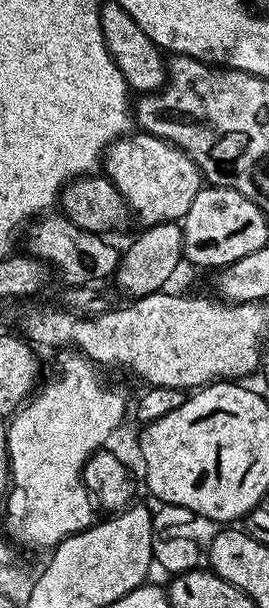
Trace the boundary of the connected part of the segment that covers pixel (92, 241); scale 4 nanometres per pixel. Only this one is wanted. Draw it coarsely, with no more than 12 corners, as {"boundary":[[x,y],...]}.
{"boundary":[[59,211],[31,222],[27,252],[68,287],[115,278],[121,250]]}

